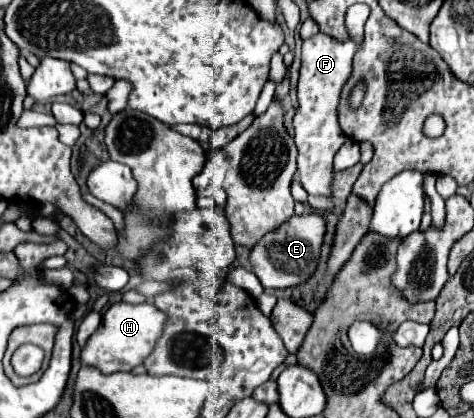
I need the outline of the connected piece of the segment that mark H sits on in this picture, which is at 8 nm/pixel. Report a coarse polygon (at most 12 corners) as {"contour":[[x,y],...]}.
{"contour":[[117,302],[81,350],[103,374],[131,372],[163,336],[151,302]]}

